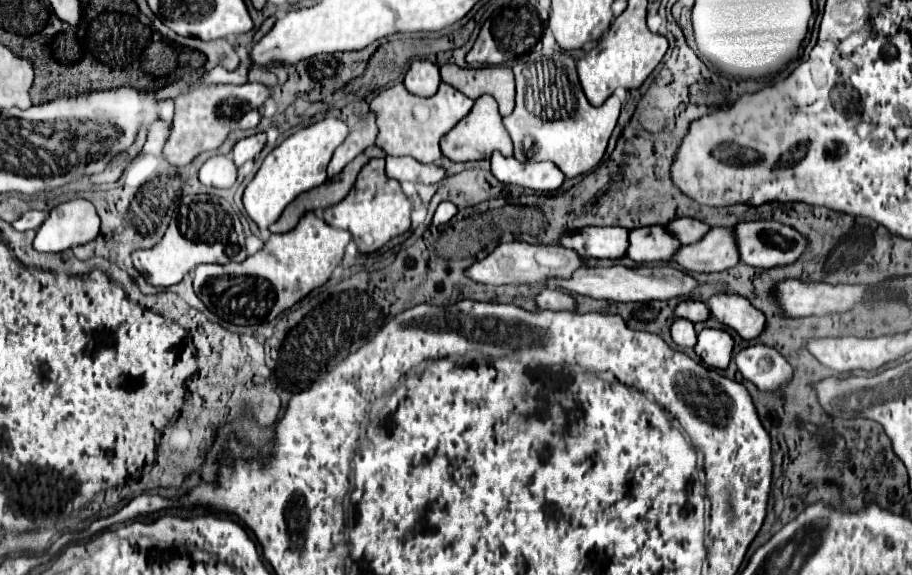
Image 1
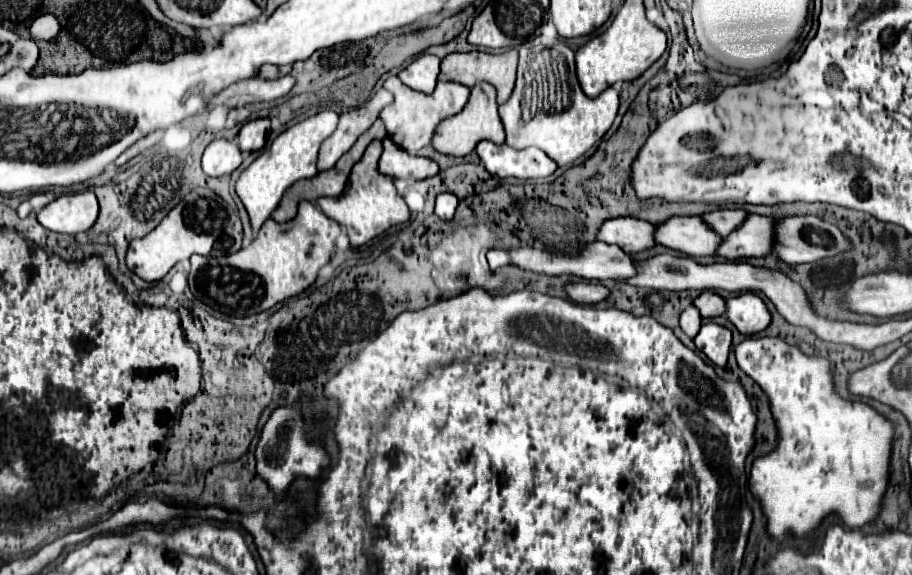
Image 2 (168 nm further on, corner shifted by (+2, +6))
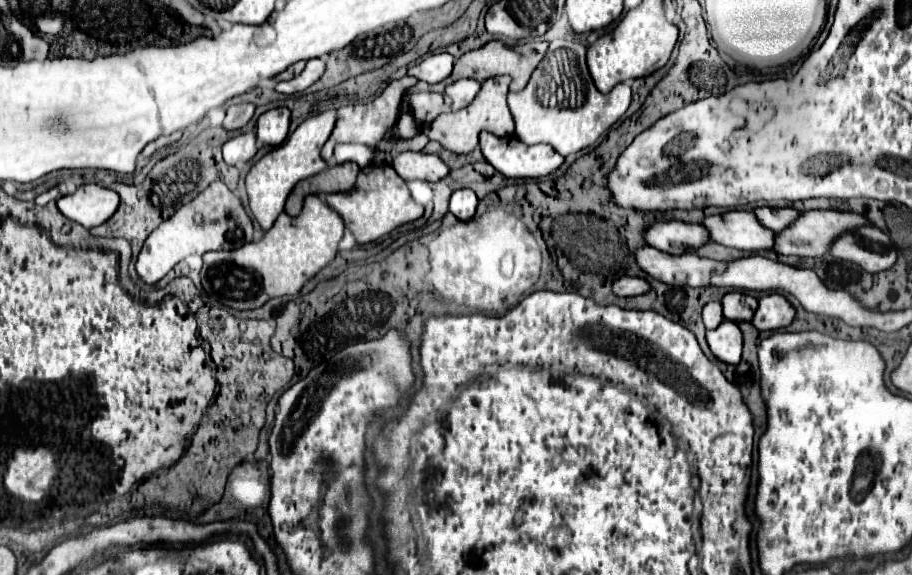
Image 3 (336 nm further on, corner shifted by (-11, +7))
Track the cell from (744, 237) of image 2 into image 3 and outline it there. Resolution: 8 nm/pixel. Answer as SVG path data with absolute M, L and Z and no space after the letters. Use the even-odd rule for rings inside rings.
M811 210L799 214L799 218L787 226L785 230L777 232L773 238L773 250L783 256L801 256L801 258L817 258L829 252L829 244L839 232L857 228L859 224L867 224L867 220L853 212L837 212L837 210Z

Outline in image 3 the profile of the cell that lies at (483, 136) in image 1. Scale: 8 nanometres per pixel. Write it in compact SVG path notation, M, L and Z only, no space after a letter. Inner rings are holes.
M497 76L481 84L479 94L475 100L469 104L469 108L463 108L459 112L449 112L443 116L435 118L435 124L431 128L425 128L423 132L429 136L429 140L439 142L445 150L455 152L455 154L469 154L477 148L479 144L479 134L483 130L495 134L495 136L511 136L515 132L515 122L507 106L507 88L509 88L511 78L509 76Z

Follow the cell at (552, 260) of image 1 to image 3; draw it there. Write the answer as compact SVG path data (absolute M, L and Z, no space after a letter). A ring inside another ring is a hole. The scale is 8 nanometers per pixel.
M641 246L635 252L637 266L649 274L653 280L659 280L663 284L675 284L675 286L709 286L707 278L709 272L715 268L717 272L723 272L725 264L717 260L703 260L699 256L691 254L665 254L651 246Z

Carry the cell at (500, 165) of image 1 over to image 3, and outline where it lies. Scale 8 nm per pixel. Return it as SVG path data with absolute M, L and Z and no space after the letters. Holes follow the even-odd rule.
M481 132L479 146L487 162L507 178L543 178L565 160L549 144L527 146L515 136L497 138L491 132Z

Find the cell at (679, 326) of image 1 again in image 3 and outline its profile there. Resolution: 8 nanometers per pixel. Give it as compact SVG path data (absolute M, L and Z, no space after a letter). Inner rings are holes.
M709 302L703 308L703 324L707 330L715 330L723 322L723 310L721 302Z

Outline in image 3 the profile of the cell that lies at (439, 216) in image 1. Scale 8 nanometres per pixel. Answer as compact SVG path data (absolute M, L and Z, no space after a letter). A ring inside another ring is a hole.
M455 190L451 194L451 204L449 204L449 212L453 216L457 216L459 220L469 220L473 218L477 208L477 196L471 190Z

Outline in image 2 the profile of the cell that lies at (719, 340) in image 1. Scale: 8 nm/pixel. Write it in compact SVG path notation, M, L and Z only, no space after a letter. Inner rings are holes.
M704 323L700 333L694 337L694 343L714 365L726 367L730 343L732 343L730 329L718 323Z

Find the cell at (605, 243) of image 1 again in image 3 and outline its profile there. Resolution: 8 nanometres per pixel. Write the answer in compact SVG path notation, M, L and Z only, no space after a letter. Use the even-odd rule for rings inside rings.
M679 220L671 222L655 222L643 232L643 240L647 246L653 246L661 252L669 254L685 254L707 242L707 230L699 224L687 224Z

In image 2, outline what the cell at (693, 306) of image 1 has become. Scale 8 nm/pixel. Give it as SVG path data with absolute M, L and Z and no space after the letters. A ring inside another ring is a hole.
M704 291L696 301L694 305L700 309L702 317L718 317L718 315L724 315L726 313L726 301L718 295L718 293L712 293L712 291Z

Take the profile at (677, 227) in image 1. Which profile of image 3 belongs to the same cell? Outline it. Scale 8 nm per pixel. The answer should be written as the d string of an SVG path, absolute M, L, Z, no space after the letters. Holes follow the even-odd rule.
M757 206L757 208L751 208L751 212L759 220L759 224L763 224L763 228L769 228L773 232L781 232L783 228L787 228L787 224L791 224L791 220L795 216L799 216L799 212L793 210L793 208Z

